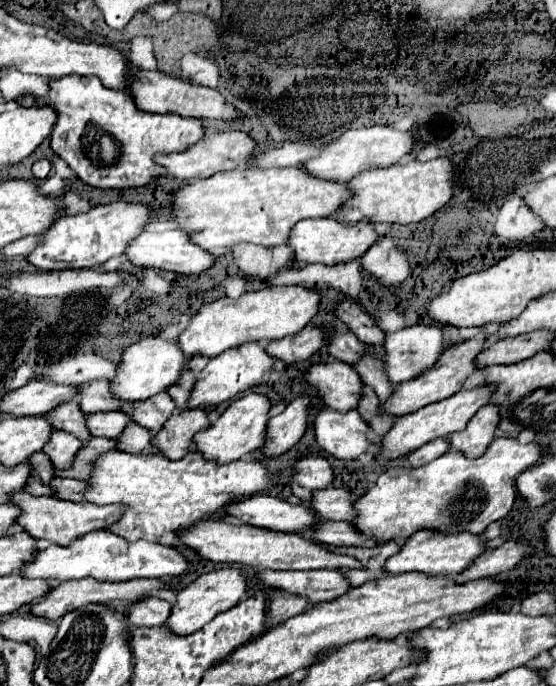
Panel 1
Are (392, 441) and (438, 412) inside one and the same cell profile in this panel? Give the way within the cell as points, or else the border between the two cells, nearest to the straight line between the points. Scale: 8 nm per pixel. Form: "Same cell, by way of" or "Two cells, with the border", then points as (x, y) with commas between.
Same cell, by way of (399, 444), (412, 438)

